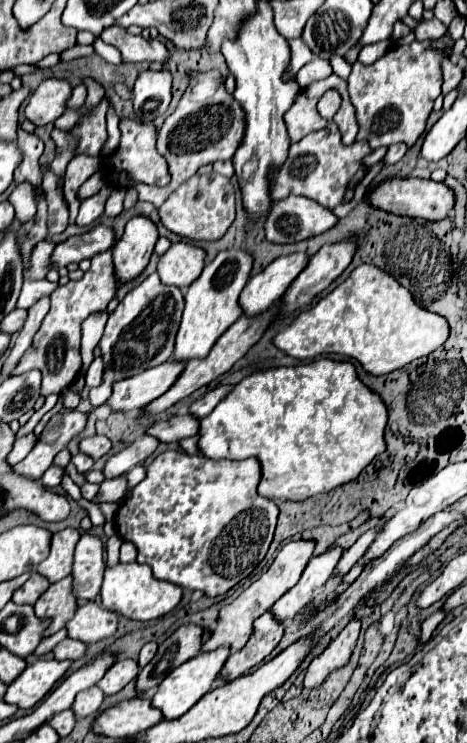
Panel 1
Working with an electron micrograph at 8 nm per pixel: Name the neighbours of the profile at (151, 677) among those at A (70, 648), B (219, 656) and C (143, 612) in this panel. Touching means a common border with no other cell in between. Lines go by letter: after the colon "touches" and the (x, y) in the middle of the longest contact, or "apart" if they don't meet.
A: apart
B: touches (174, 669)
C: apart

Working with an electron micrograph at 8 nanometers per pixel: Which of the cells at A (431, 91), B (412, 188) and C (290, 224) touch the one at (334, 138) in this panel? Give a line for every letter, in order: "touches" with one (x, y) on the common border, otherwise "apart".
A: touches (367, 143)
B: apart
C: touches (304, 197)

